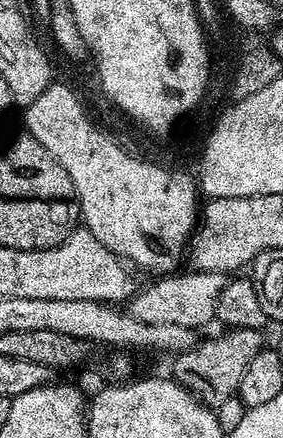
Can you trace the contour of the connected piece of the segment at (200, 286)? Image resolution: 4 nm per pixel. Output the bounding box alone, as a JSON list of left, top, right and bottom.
[128,271,226,328]

